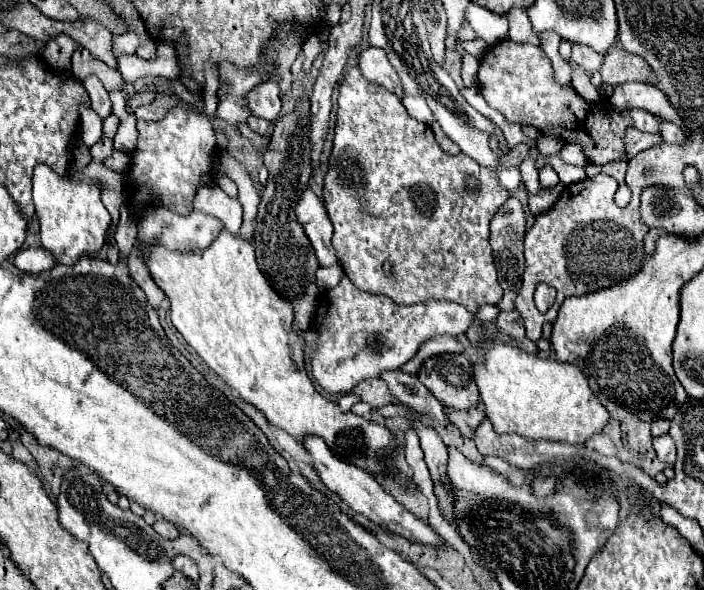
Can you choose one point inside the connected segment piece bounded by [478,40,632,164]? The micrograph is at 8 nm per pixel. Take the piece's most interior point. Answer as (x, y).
(516, 79)

